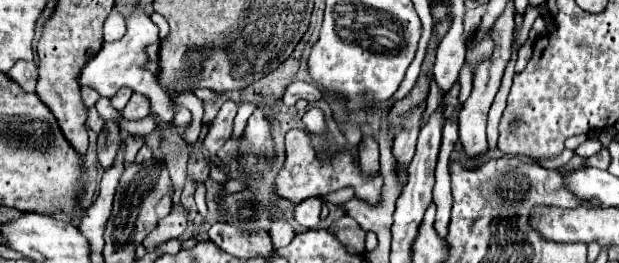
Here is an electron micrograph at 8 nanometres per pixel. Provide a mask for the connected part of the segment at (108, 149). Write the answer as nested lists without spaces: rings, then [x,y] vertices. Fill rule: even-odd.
[[[108,120],[104,130],[98,134],[98,162],[104,170],[110,170],[114,164],[116,152],[120,146],[120,124],[118,120]]]

